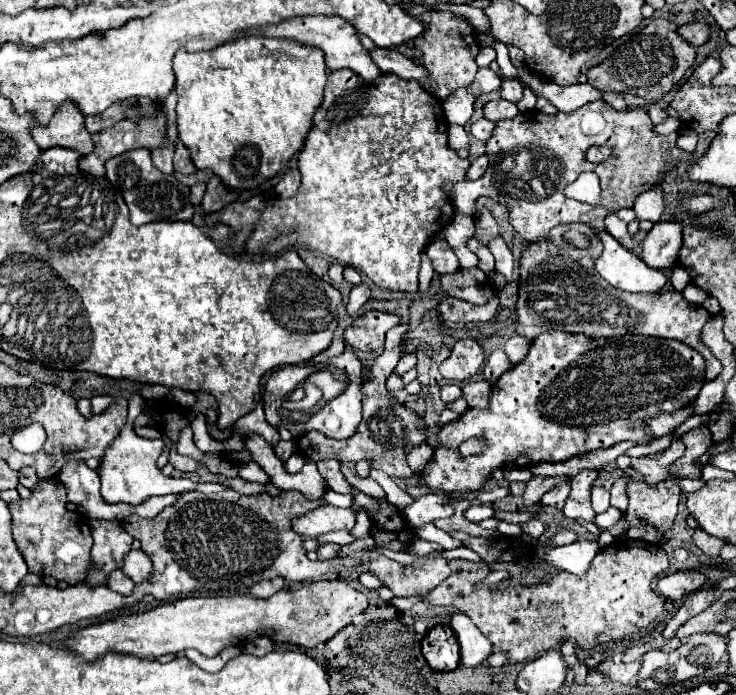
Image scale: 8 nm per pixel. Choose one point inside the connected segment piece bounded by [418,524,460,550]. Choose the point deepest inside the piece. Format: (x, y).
(429, 532)

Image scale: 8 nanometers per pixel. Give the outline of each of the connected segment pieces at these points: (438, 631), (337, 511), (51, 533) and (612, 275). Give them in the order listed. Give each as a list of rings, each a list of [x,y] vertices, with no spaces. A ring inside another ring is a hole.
[[[434,626],[422,640],[422,656],[436,672],[454,670],[460,664],[460,644],[450,626]]]
[[[324,504],[316,510],[310,510],[294,518],[292,530],[308,538],[318,538],[320,534],[332,532],[332,530],[352,530],[354,524],[356,524],[356,512],[352,508],[336,508],[336,506]]]
[[[38,480],[32,496],[10,502],[14,540],[28,564],[28,570],[38,576],[52,576],[76,584],[88,574],[92,534],[88,516],[66,510],[66,488],[58,480]]]
[[[606,230],[599,233],[599,238],[604,250],[600,258],[596,258],[596,270],[614,288],[626,292],[660,292],[660,288],[668,282],[662,270],[650,268],[640,256],[624,248]]]

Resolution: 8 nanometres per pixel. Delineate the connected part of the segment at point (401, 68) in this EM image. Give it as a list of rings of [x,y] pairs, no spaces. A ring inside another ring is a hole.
[[[372,48],[370,56],[374,60],[374,64],[384,72],[392,72],[404,80],[416,80],[420,82],[426,90],[428,90],[428,74],[422,66],[412,64],[412,60],[404,58],[398,50],[390,50],[390,48]]]

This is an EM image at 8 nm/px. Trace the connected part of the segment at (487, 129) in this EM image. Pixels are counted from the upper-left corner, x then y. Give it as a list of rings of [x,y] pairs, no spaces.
[[[481,118],[477,122],[471,125],[471,134],[482,142],[487,142],[488,138],[492,135],[492,132],[495,128],[495,123]]]

